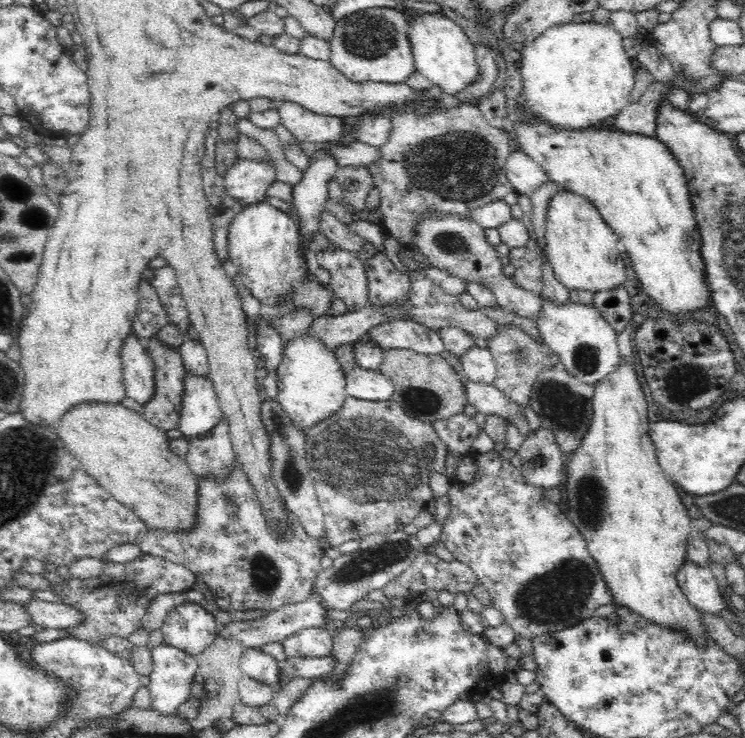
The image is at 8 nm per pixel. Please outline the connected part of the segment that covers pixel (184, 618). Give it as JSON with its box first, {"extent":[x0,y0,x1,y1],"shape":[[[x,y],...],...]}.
{"extent":[159,601,216,657],"shape":[[[191,601],[174,606],[159,628],[163,643],[185,650],[192,657],[204,652],[216,638],[215,616],[200,603]]]}

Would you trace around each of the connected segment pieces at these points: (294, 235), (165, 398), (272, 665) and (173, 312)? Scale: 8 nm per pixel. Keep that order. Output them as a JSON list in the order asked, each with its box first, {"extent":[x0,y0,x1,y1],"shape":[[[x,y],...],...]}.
[{"extent":[227,200,336,318],"shape":[[[266,200],[244,206],[231,220],[227,233],[229,260],[237,268],[240,282],[260,300],[263,309],[284,308],[286,312],[308,308],[314,318],[326,315],[330,300],[336,298],[330,285],[314,279],[300,253],[300,227],[287,211],[279,210]]]},{"extent":[141,335,186,432],"shape":[[[157,335],[150,338],[145,347],[154,363],[155,392],[154,397],[144,405],[141,416],[146,422],[156,426],[164,432],[178,428],[180,412],[182,412],[184,380],[186,369],[178,349],[166,346]]]},{"extent":[239,648,282,690],"shape":[[[260,648],[246,649],[239,661],[241,670],[245,674],[262,684],[279,690],[280,672],[282,671],[277,662],[270,654]]]},{"extent":[142,264,191,338],"shape":[[[168,264],[157,269],[148,267],[142,273],[142,278],[147,280],[158,293],[167,312],[168,322],[175,324],[187,338],[188,324],[191,321],[181,293],[181,286],[176,280],[176,271]]]}]

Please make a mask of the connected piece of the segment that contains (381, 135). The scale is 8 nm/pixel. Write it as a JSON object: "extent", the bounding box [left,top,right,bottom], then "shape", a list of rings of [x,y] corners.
{"extent":[343,115,392,147],"shape":[[[362,115],[345,118],[343,130],[353,130],[353,138],[370,146],[381,147],[392,130],[392,121],[386,115]]]}

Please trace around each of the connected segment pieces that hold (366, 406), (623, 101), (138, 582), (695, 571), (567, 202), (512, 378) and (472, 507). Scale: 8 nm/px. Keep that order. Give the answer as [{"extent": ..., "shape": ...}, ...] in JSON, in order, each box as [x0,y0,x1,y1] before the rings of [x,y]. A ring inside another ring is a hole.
[{"extent":[305,396,449,548],"shape":[[[347,396],[343,402],[343,406],[329,418],[318,422],[318,425],[312,426],[310,430],[305,433],[306,438],[306,459],[307,464],[312,470],[312,477],[314,478],[316,496],[318,497],[318,504],[322,509],[324,523],[326,526],[326,536],[328,542],[332,547],[338,548],[348,540],[357,540],[366,535],[389,535],[396,531],[404,531],[407,524],[411,524],[414,518],[420,514],[421,510],[426,507],[431,507],[433,503],[433,494],[430,489],[430,472],[444,473],[444,466],[446,462],[449,449],[444,442],[440,441],[438,433],[435,432],[432,423],[422,422],[419,419],[414,419],[409,416],[394,400],[386,401],[368,401],[363,399]],[[432,444],[436,447],[435,462],[429,466],[427,458],[425,458],[424,448]]]},{"extent":[507,22,636,130],"shape":[[[565,22],[556,24],[532,43],[524,45],[521,53],[521,76],[523,87],[521,98],[526,112],[508,112],[507,123],[530,122],[532,118],[545,122],[560,130],[586,130],[588,126],[600,126],[612,116],[616,116],[629,102],[628,94],[634,88],[636,73],[631,62],[632,57],[624,51],[624,38],[610,22],[581,23]]]},{"extent":[49,553,195,645],"shape":[[[142,553],[132,562],[128,562],[128,564],[116,564],[115,562],[108,561],[103,566],[102,572],[94,578],[85,579],[71,576],[69,579],[63,579],[62,582],[50,583],[49,589],[58,595],[59,602],[66,606],[73,606],[76,610],[80,611],[80,614],[83,614],[83,619],[76,626],[65,628],[65,634],[90,644],[102,645],[108,636],[128,638],[132,632],[142,628],[142,616],[146,614],[147,607],[158,594],[190,591],[193,588],[194,582],[195,574],[185,566],[162,557]]]},{"extent":[676,561,729,617],"shape":[[[687,561],[678,568],[676,578],[685,597],[700,612],[709,612],[720,617],[729,608],[724,597],[720,595],[718,582],[709,567]]]},{"extent":[545,190,626,294],"shape":[[[559,190],[548,202],[545,225],[545,252],[562,286],[569,291],[586,290],[592,294],[623,286],[626,262],[619,238],[588,198]]]},{"extent":[487,324,559,408],"shape":[[[498,324],[498,332],[488,338],[487,348],[492,353],[497,368],[493,386],[521,408],[530,406],[530,398],[538,373],[559,362],[558,355],[544,340],[542,343],[537,343],[527,333],[512,324]]]},{"extent":[422,450,612,640],"shape":[[[494,450],[486,452],[486,454],[480,454],[473,451],[463,456],[462,460],[456,467],[454,474],[452,474],[449,478],[450,488],[448,490],[448,497],[450,499],[450,514],[448,514],[448,517],[446,518],[446,520],[444,520],[444,525],[442,525],[442,533],[440,535],[440,539],[438,539],[432,546],[422,547],[422,551],[434,553],[433,546],[440,540],[444,544],[444,546],[453,554],[456,560],[462,561],[465,565],[468,565],[468,567],[470,567],[474,571],[474,573],[476,573],[476,577],[478,577],[479,583],[482,584],[483,588],[485,588],[485,590],[487,591],[490,604],[492,604],[495,609],[498,609],[502,613],[502,616],[504,617],[504,622],[513,628],[517,636],[532,640],[534,637],[537,637],[541,634],[553,633],[555,630],[562,630],[566,627],[570,628],[570,626],[580,624],[583,620],[586,620],[587,618],[596,616],[596,611],[599,610],[601,606],[604,606],[606,604],[612,605],[612,595],[610,594],[610,591],[606,586],[606,582],[604,582],[604,579],[602,578],[602,573],[598,568],[598,564],[596,564],[596,561],[590,556],[590,551],[587,549],[586,539],[582,537],[582,534],[578,533],[578,529],[576,529],[576,526],[574,526],[570,519],[566,517],[566,514],[562,514],[562,510],[560,509],[560,507],[558,507],[558,503],[548,502],[548,500],[544,498],[544,488],[539,488],[539,486],[528,486],[527,482],[523,482],[523,476],[521,475],[519,468],[512,466],[510,460],[504,460],[503,458],[501,458],[501,456],[499,456],[499,452]]]}]

